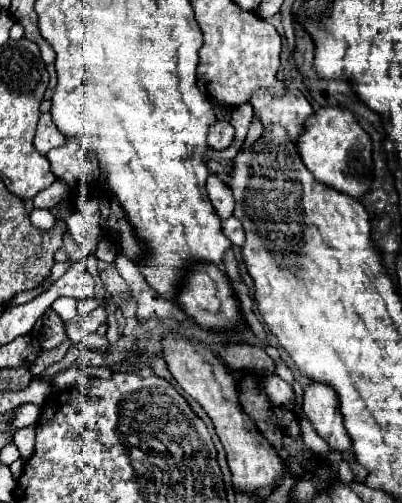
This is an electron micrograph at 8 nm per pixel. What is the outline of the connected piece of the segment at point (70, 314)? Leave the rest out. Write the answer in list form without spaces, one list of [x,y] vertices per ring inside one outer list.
[[[56,298],[56,302],[52,304],[52,308],[58,312],[58,316],[64,322],[70,322],[76,318],[76,314],[78,314],[76,306],[78,306],[78,302],[74,298]]]

